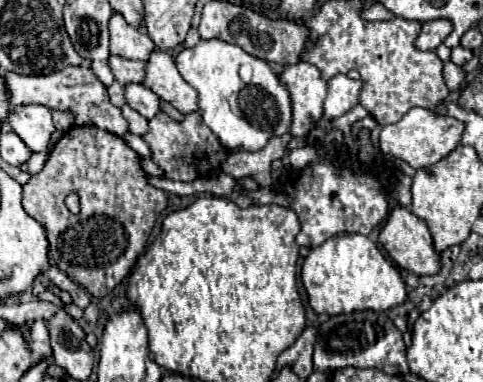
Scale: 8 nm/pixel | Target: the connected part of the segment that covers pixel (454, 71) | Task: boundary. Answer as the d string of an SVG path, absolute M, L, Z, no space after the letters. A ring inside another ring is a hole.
M443 62L443 80L449 90L459 90L463 86L463 70L453 62Z

